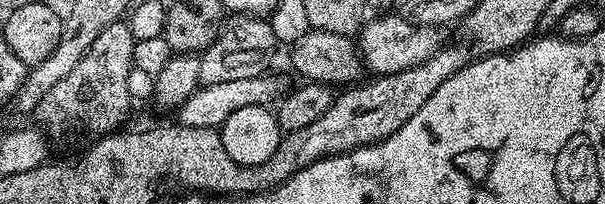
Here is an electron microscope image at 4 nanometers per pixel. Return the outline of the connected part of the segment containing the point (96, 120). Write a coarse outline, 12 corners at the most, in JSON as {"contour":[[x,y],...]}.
{"contour":[[104,26],[44,94],[33,119],[51,137],[98,138],[132,107],[132,30]]}

